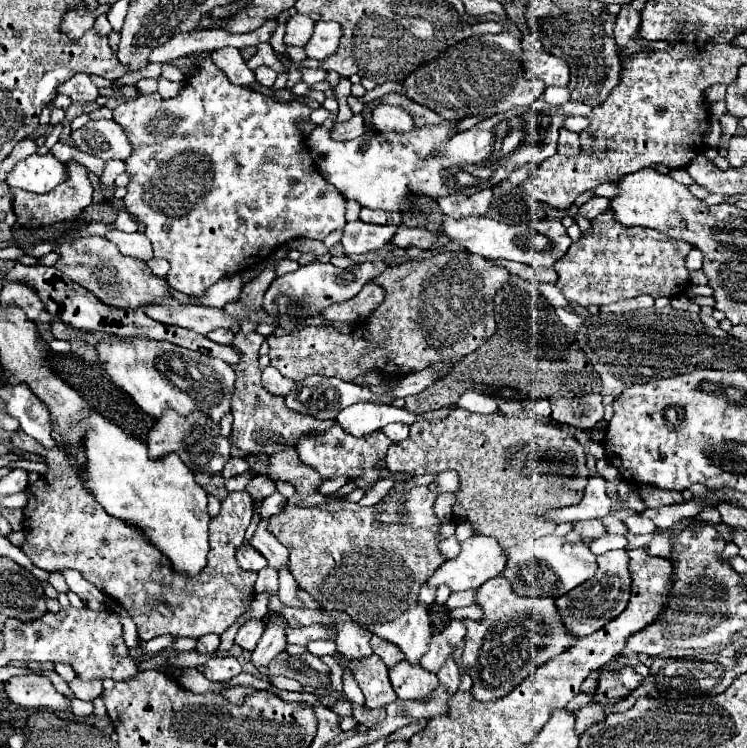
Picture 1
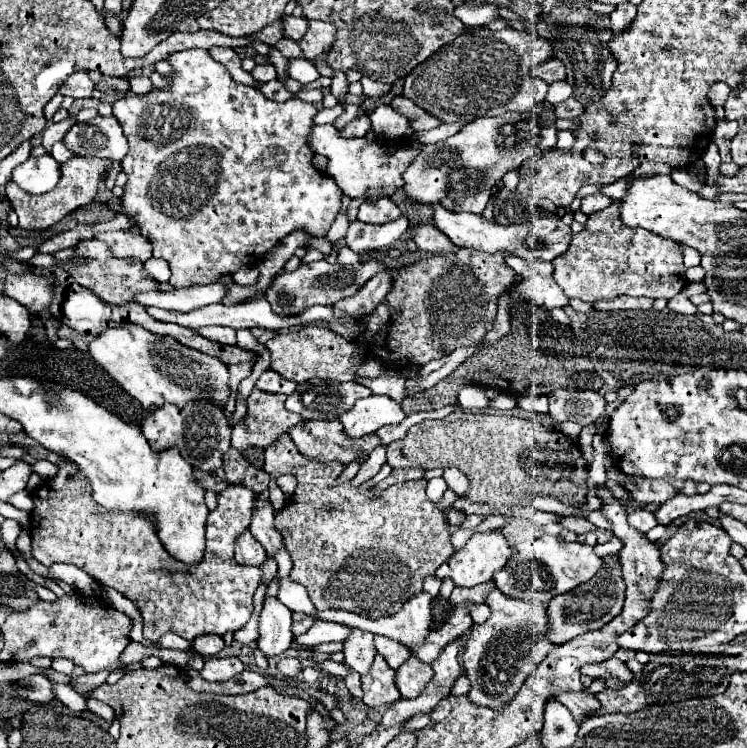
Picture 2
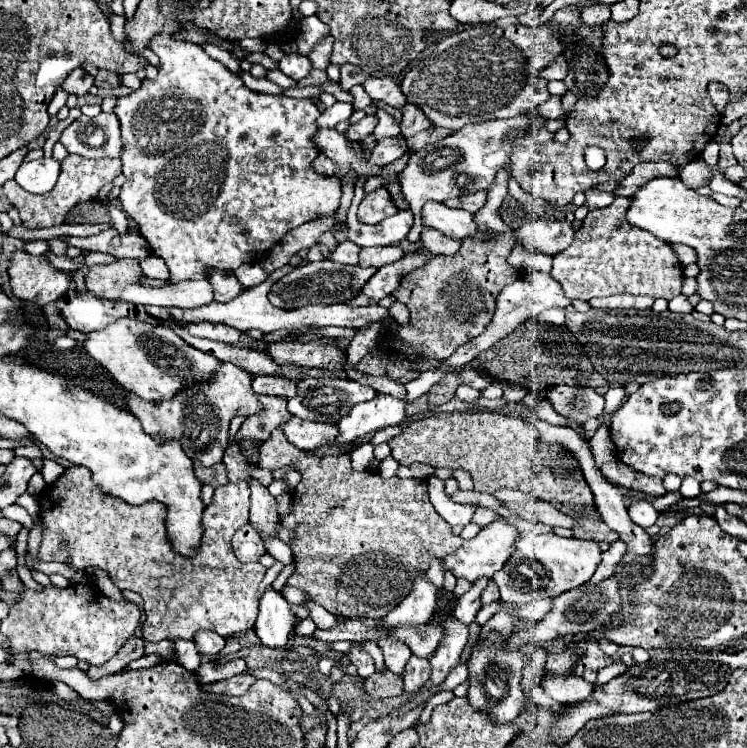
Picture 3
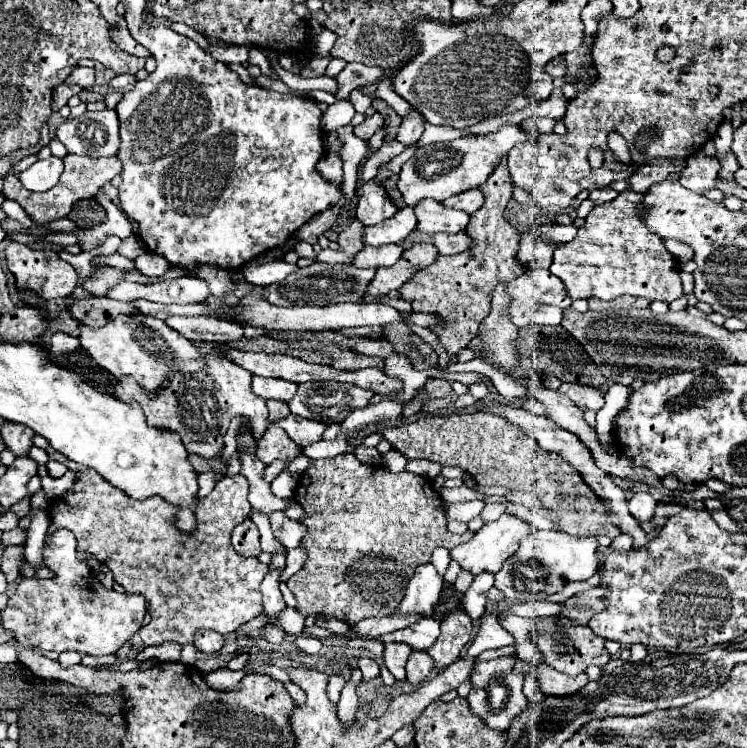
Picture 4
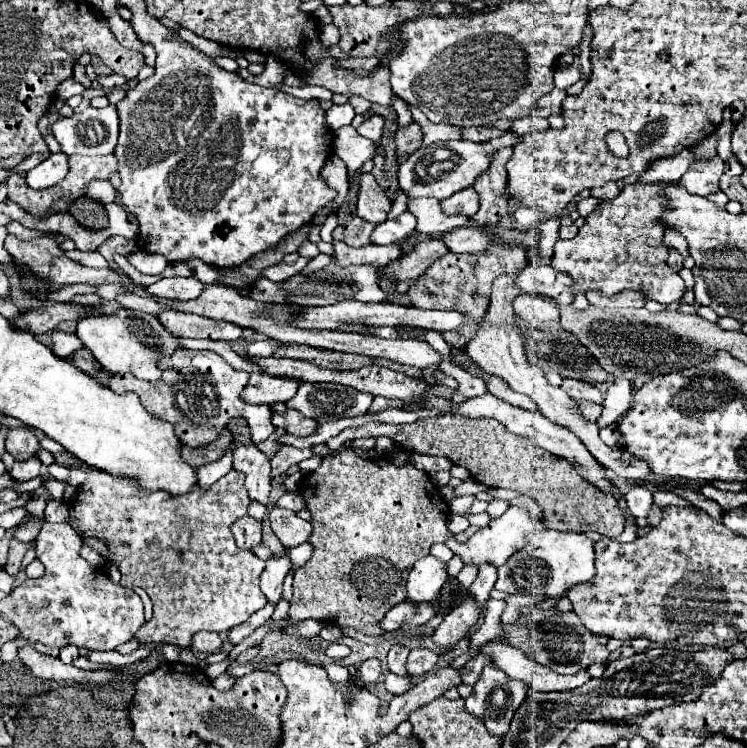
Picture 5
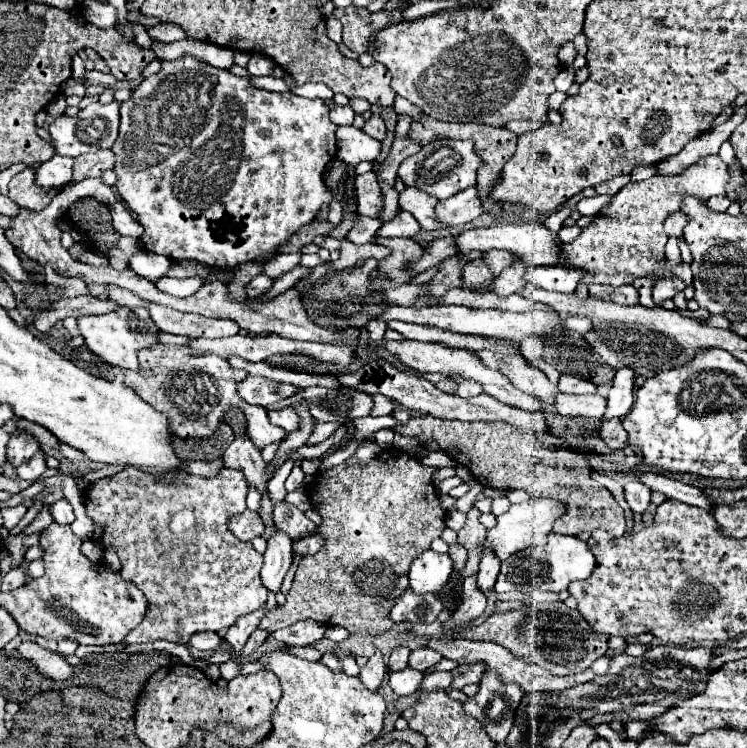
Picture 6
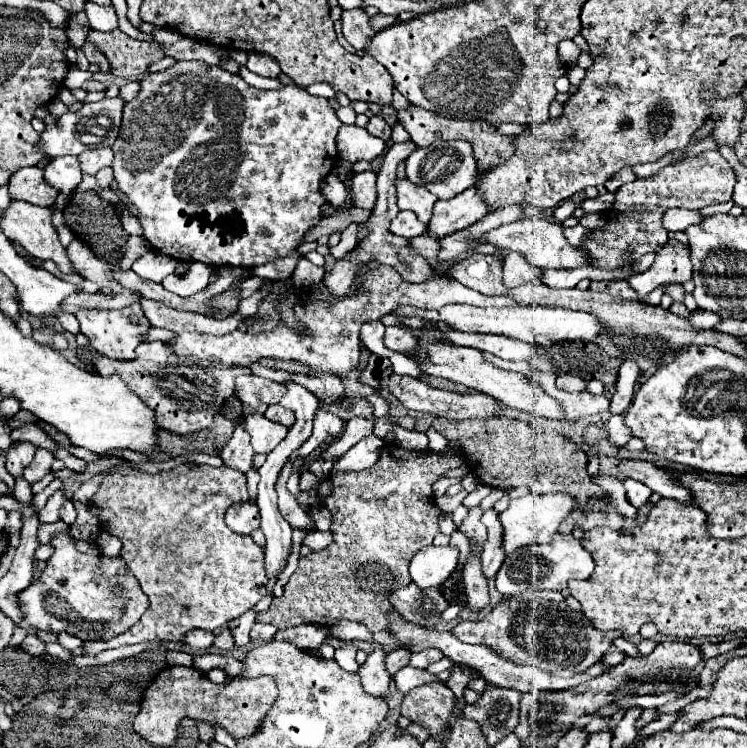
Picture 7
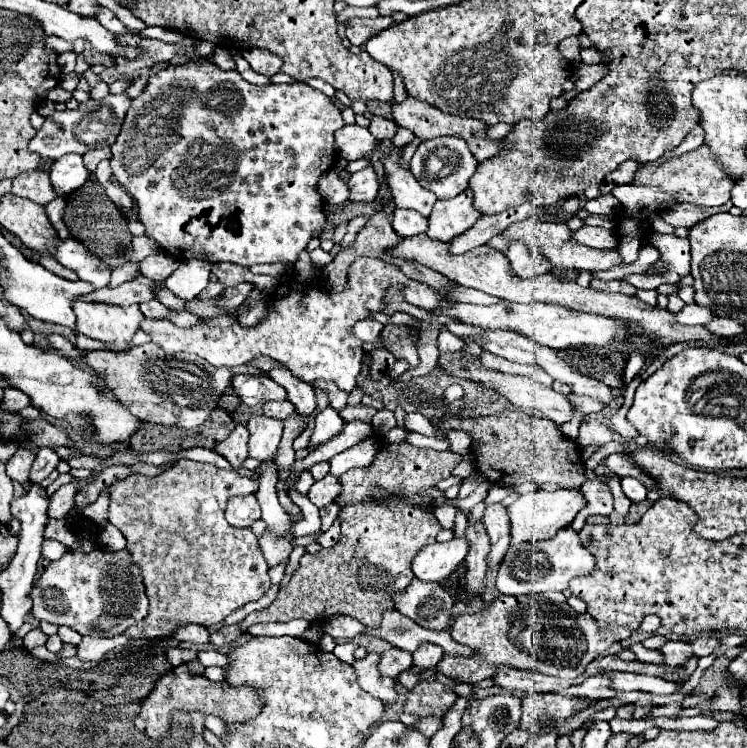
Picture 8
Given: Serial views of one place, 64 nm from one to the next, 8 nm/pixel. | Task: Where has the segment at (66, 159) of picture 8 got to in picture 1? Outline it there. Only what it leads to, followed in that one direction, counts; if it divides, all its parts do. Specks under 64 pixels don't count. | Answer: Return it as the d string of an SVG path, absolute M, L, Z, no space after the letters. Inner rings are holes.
M32 154L26 160L18 162L6 176L10 188L24 188L28 192L50 192L68 178L66 164L56 156Z

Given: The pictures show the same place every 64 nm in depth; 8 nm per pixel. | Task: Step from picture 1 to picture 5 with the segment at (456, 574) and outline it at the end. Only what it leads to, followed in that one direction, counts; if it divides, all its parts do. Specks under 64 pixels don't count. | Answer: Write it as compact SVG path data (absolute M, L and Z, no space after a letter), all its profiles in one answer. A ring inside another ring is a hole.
M510 506L500 518L496 520L490 520L488 526L480 528L468 542L464 544L458 544L454 538L448 540L448 548L462 558L464 564L474 564L474 566L480 566L480 564L492 564L492 566L502 566L512 554L516 554L524 544L526 540L534 534L534 532L540 532L546 528L546 522L542 520L534 520L530 518L530 514L522 508L516 508L516 506Z

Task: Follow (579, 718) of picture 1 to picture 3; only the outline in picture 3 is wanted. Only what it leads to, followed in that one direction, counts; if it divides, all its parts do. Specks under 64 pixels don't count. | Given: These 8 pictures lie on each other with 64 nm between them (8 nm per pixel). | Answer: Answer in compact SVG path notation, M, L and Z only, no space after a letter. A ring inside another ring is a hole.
M546 678L542 686L546 694L562 702L564 706L582 704L588 700L588 694L592 692L592 684L586 684L582 678L574 678L574 682L558 682L558 678Z

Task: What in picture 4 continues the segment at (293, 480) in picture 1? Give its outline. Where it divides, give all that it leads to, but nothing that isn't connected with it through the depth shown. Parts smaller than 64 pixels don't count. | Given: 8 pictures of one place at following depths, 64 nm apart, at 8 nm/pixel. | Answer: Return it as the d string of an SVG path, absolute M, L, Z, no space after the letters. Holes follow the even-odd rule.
M270 426L258 442L256 456L268 466L274 460L294 460L298 456L298 448L294 446L294 442L290 442L290 438L286 438L286 432L282 428ZM354 454L312 460L298 482L294 498L306 512L306 516L300 518L306 526L306 534L300 540L300 548L306 550L306 562L290 578L290 590L298 600L298 612L304 616L326 614L346 624L354 624L354 618L364 620L390 616L398 608L418 562L430 562L432 550L440 544L450 550L473 536L471 531L463 535L448 532L440 498L426 478L410 472L390 474L382 466L366 466L360 464Z

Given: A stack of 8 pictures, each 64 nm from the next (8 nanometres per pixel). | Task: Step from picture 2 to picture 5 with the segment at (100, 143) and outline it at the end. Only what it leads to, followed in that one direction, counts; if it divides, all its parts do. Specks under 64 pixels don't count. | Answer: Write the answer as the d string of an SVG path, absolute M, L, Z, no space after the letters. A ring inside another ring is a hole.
M116 106L86 108L70 118L60 118L50 126L62 152L104 156L112 154L118 142L118 114Z

